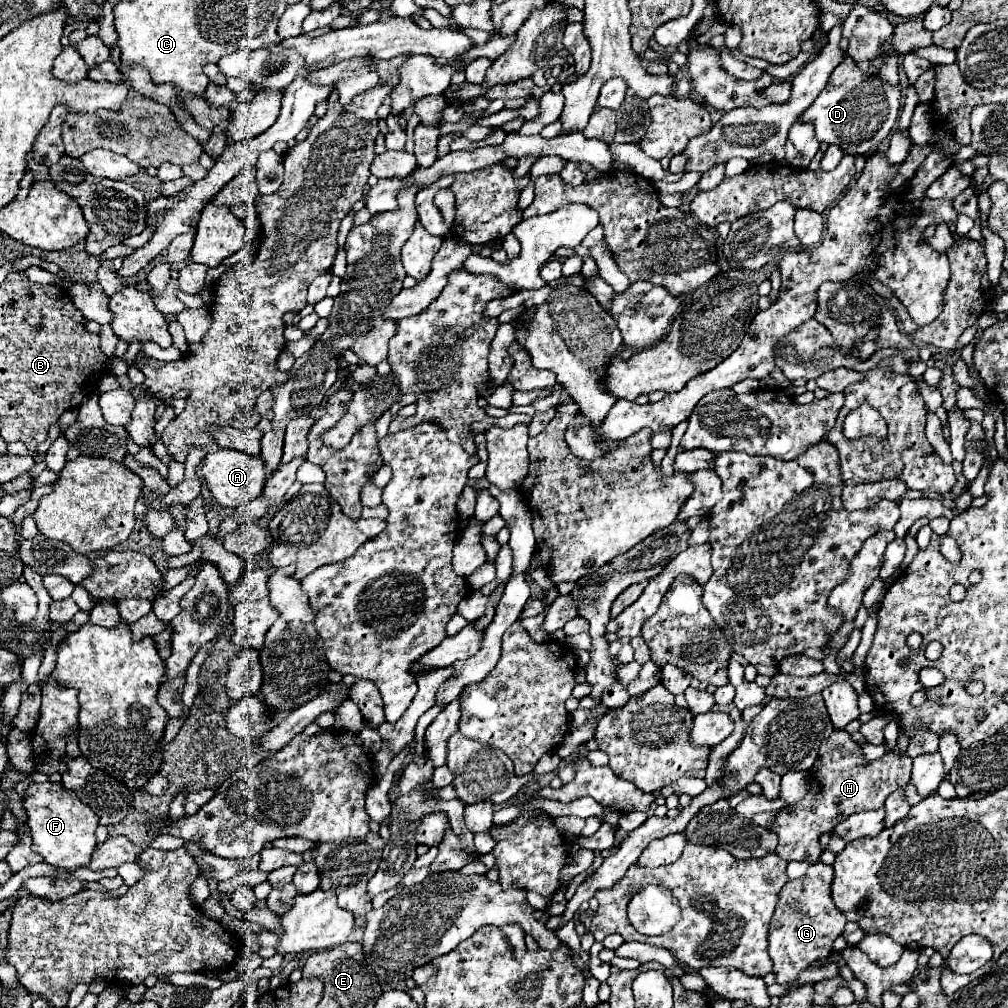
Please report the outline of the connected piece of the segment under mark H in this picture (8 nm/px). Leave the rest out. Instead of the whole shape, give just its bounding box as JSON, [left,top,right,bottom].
[771,731,911,863]

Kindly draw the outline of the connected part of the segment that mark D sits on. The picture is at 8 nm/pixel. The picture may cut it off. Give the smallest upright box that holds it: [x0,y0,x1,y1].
[799,55,901,155]

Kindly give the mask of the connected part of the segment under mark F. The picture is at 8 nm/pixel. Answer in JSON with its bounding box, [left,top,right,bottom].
[23,781,99,869]

